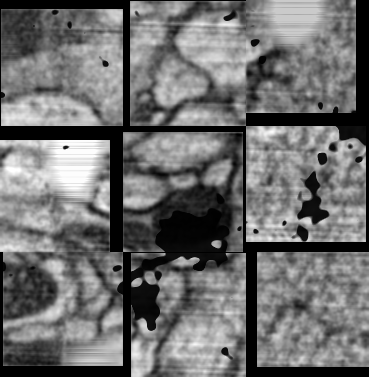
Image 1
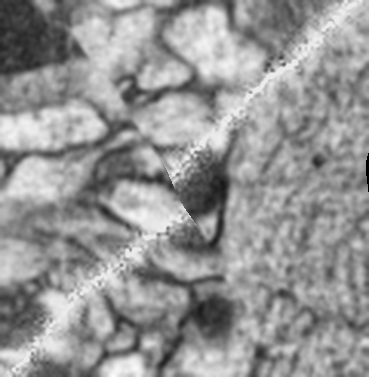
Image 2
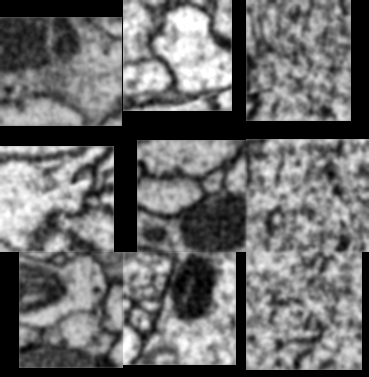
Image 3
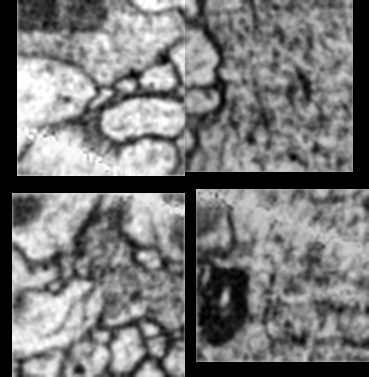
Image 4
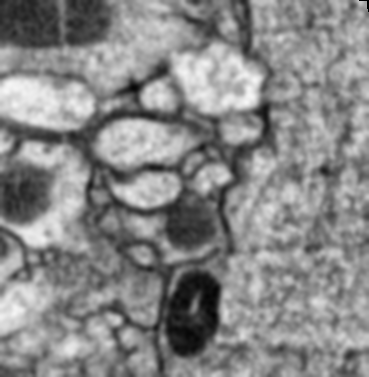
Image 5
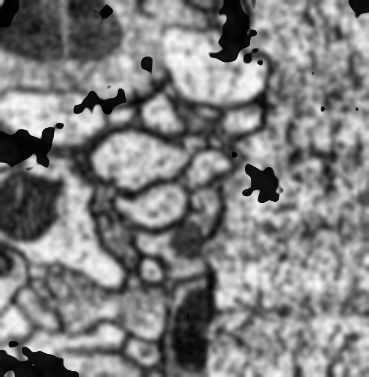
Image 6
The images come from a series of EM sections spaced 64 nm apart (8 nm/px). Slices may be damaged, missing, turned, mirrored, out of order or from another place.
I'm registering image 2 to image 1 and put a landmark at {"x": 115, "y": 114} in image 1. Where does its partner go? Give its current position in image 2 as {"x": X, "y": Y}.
{"x": 122, "y": 117}

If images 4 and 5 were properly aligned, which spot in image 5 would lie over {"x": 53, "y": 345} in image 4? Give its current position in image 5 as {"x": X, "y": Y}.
{"x": 22, "y": 328}

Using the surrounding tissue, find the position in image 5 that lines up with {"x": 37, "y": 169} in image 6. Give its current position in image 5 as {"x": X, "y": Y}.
{"x": 34, "y": 154}

